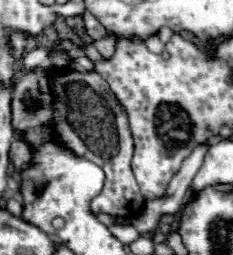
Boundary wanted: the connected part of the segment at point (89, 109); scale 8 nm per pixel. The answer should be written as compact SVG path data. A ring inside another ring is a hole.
M46 69L50 79L52 95L52 129L54 141L82 159L88 159L104 169L106 181L100 195L90 203L94 213L108 213L112 217L132 217L144 205L144 197L130 169L134 155L132 133L128 125L128 115L120 115L120 101L110 91L108 83L96 73L80 73L76 69Z

